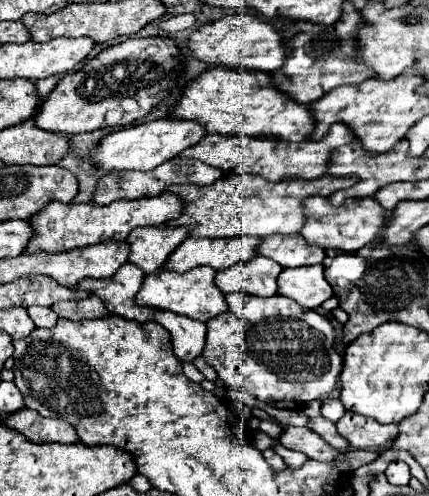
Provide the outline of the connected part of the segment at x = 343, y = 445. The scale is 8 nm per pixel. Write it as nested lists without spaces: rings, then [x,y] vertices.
[[[322,415],[310,419],[310,429],[316,431],[326,443],[330,443],[332,447],[336,447],[336,451],[344,453],[344,451],[350,449],[350,443],[346,443],[346,439],[342,439],[342,435],[336,433],[334,423],[330,423],[328,419],[322,419]]]

